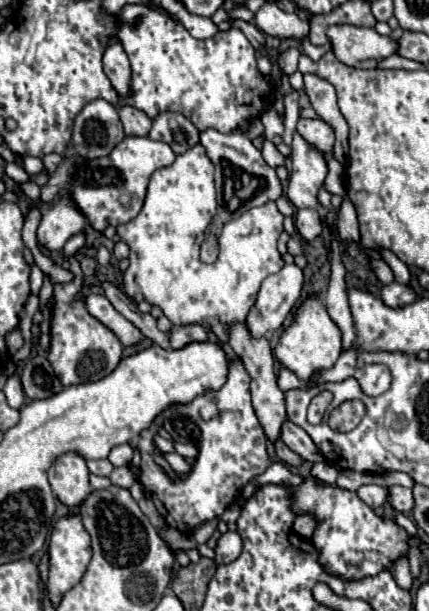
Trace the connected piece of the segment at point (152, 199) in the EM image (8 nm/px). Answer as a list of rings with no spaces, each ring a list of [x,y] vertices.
[[[202,145],[190,147],[190,151],[180,153],[170,167],[156,171],[150,177],[148,193],[142,211],[136,219],[118,225],[118,237],[130,247],[130,267],[124,271],[124,291],[136,303],[148,301],[164,311],[164,315],[172,321],[172,325],[190,325],[198,323],[210,329],[220,343],[228,341],[226,327],[234,321],[244,321],[250,307],[256,303],[256,295],[260,291],[262,281],[278,273],[284,267],[284,261],[276,249],[278,237],[284,231],[284,215],[278,211],[276,203],[266,203],[262,207],[254,207],[240,215],[238,219],[226,223],[218,237],[220,255],[214,263],[200,261],[200,245],[204,241],[204,233],[216,215],[216,191],[214,191],[214,165],[210,163],[206,149]]]

